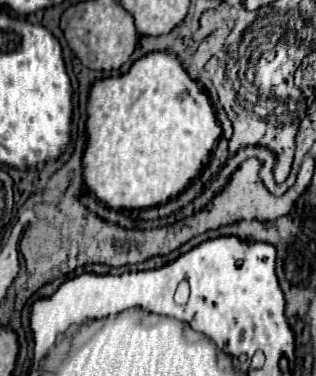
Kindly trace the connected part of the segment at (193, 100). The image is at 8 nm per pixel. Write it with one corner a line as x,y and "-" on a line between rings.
151,52
139,58
127,74
95,82
91,86
87,110
87,148
83,156
85,182
95,196
113,210
145,210
177,198
201,174
223,134
205,88
187,74
177,56
167,52

